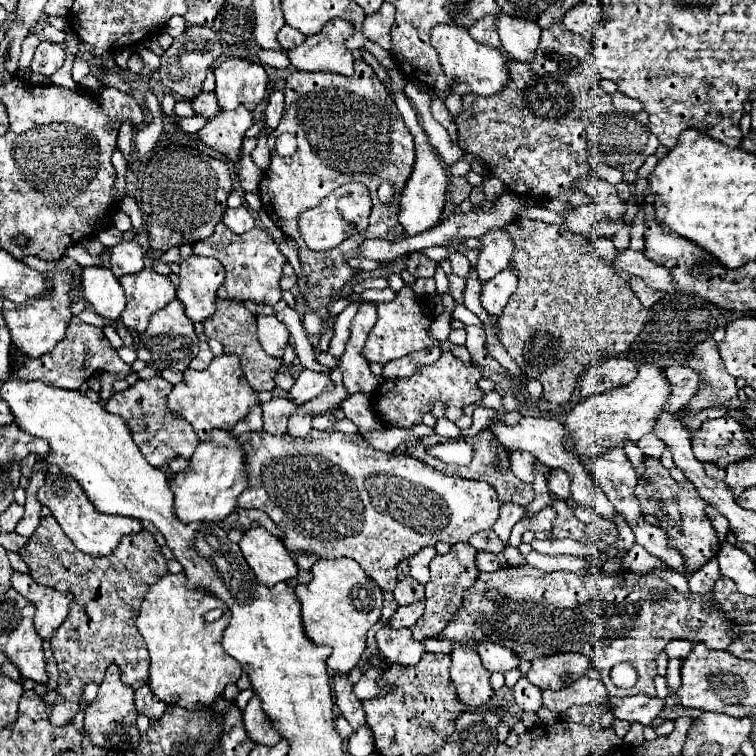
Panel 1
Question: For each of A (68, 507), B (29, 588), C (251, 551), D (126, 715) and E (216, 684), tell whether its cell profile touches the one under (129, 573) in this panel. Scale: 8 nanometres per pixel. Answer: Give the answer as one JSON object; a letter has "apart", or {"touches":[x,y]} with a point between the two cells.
{"A":{"touches":[83,551]},"B":{"touches":[59,590]},"C":"apart","D":{"touches":[120,673]},"E":{"touches":[137,627]}}

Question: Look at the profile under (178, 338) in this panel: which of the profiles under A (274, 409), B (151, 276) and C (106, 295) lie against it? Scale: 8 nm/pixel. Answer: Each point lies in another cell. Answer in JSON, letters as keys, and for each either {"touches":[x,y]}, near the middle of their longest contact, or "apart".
{"A":"apart","B":{"touches":[153,313]},"C":"apart"}

